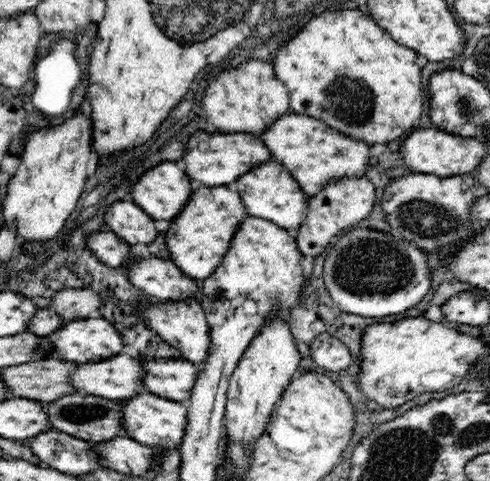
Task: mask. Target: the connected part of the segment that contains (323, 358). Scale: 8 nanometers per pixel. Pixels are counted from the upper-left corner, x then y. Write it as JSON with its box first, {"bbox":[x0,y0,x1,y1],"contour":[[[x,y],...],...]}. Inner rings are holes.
{"bbox":[311,332,352,372],"contour":[[[326,332],[320,334],[311,346],[311,355],[314,362],[326,371],[342,372],[352,364],[350,350],[338,340],[328,336]]]}

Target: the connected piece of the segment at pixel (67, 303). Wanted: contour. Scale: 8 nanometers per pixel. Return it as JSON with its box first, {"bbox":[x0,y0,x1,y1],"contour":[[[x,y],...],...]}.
{"bbox":[51,288,102,322],"contour":[[[90,288],[56,291],[51,298],[51,307],[66,322],[85,319],[100,310],[102,301]]]}

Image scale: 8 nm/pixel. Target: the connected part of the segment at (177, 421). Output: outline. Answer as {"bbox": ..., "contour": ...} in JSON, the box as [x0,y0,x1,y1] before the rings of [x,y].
{"bbox":[122,392,188,450],"contour":[[[146,392],[140,396],[134,396],[122,404],[125,404],[123,427],[126,436],[137,440],[140,444],[146,444],[158,450],[180,450],[188,422],[187,403],[165,400],[153,393]]]}

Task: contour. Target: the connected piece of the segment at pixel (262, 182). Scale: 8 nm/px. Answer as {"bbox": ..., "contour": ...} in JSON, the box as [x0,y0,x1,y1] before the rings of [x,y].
{"bbox":[233,160,309,230],"contour":[[[270,160],[249,170],[234,182],[233,188],[240,193],[250,217],[258,217],[277,224],[280,228],[298,230],[308,216],[309,200],[301,184],[290,174],[285,165]]]}

